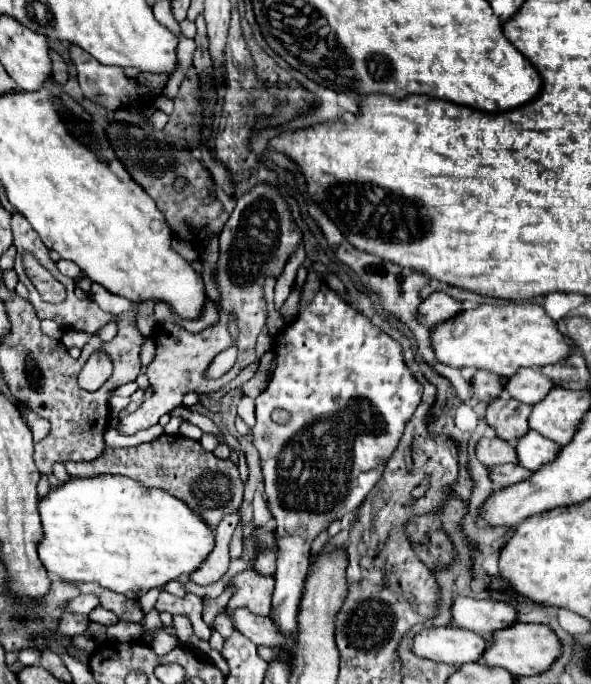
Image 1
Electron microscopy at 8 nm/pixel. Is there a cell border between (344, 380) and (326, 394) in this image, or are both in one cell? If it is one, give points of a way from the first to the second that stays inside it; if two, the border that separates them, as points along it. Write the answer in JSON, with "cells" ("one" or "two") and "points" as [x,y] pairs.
{"cells":"one","points":[[329,380]]}

